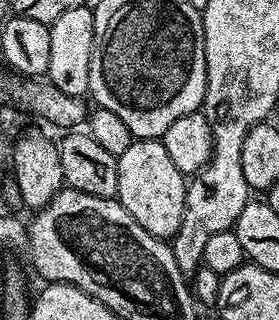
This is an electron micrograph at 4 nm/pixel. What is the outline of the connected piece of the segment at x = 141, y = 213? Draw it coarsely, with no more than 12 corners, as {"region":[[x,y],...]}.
{"region":[[162,140],[117,159],[119,204],[145,231],[174,238],[188,178]]}

